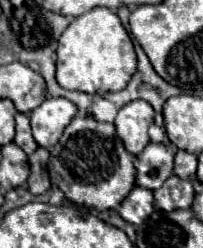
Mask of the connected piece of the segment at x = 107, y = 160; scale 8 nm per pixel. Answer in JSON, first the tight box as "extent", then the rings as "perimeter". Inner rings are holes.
{"extent":[48,118,136,210],"perimeter":[[[78,118],[66,126],[58,144],[50,148],[48,172],[52,184],[58,186],[68,200],[96,210],[118,210],[116,206],[120,206],[134,188],[136,178],[134,156],[126,152],[116,136],[114,124],[98,122],[94,118]]]}

